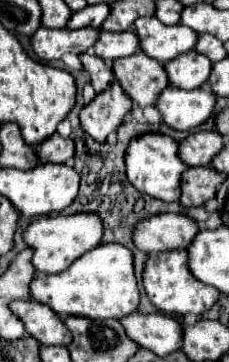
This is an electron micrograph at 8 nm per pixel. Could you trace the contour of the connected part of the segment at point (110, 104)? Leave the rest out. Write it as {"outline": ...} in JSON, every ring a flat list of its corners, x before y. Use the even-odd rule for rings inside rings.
{"outline":[[113,83,107,91,99,93,89,105,83,107,79,119,81,127,95,141,107,141,107,137,117,131,117,127,123,123,129,111,131,111,129,95,119,87,119,83]]}

